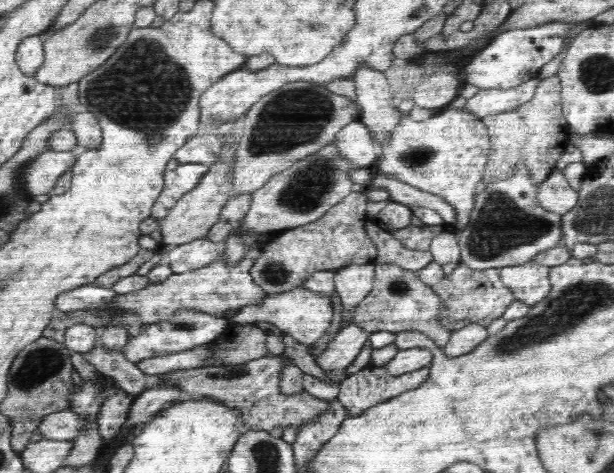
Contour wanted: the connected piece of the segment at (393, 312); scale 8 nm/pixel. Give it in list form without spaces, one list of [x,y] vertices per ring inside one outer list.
[[[379,264],[375,267],[375,282],[371,292],[359,306],[355,306],[353,320],[349,320],[348,324],[355,323],[368,333],[416,330],[429,336],[443,349],[451,336],[445,325],[441,325],[439,321],[439,314],[443,312],[443,308],[445,303],[441,303],[441,297],[432,287],[421,281],[416,271],[405,270],[397,264]]]

